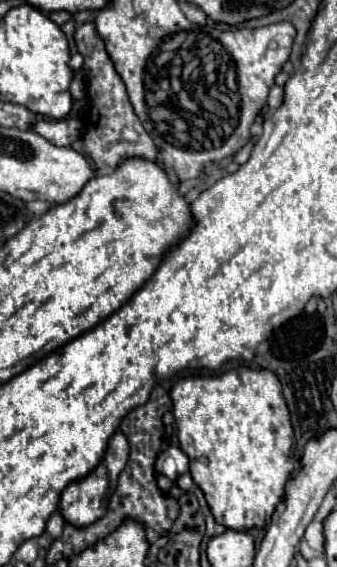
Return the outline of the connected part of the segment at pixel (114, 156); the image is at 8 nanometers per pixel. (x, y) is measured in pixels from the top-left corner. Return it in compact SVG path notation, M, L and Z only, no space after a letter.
M84 23L74 33L76 47L84 55L84 69L88 71L88 95L92 99L92 111L90 121L84 133L84 145L92 161L98 169L116 169L124 159L130 157L142 157L148 161L158 163L158 147L154 145L152 137L142 127L140 119L136 117L126 87L120 79L120 75L114 71L114 63L110 61L104 41L100 39L94 23Z

